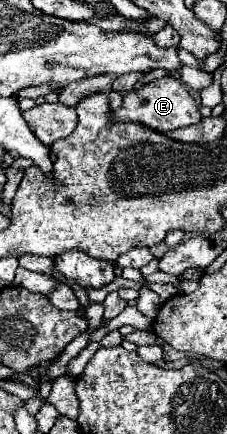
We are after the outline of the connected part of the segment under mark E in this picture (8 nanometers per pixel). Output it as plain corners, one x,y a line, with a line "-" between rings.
165,75
161,79
155,79
151,83
147,83
139,93
131,91
123,95
123,107
119,111
111,113
113,121
131,121
131,123
143,123
155,131
171,131
171,129
179,129
179,127
189,127
193,123
201,121
201,113
199,107
195,103
195,99
187,93
185,85
171,77

